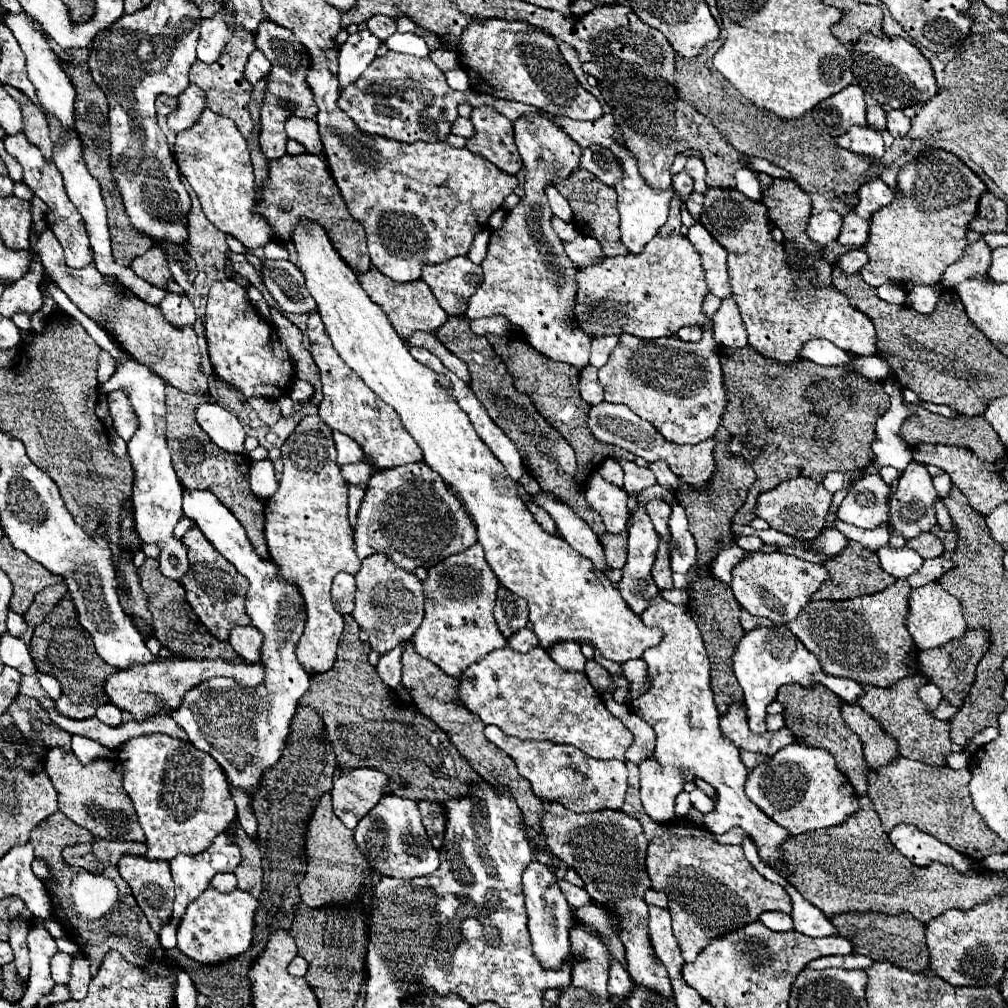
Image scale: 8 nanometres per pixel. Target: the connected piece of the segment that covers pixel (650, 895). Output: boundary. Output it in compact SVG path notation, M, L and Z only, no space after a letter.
M647 890L645 892L645 902L647 904L655 904L659 908L667 908L667 896L663 892L657 892L657 890Z

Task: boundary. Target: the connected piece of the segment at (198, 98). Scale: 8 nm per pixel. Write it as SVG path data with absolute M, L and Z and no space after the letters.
M193 84L183 94L179 94L177 100L179 100L177 108L171 112L171 116L167 116L167 126L175 134L181 132L183 128L189 128L199 118L199 112L203 112L205 108L203 90L195 88Z

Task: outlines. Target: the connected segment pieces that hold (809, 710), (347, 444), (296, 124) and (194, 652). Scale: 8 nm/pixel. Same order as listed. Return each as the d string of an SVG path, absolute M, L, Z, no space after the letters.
M785 684L777 692L777 702L785 706L785 726L795 734L797 744L811 746L811 748L823 748L831 752L835 758L835 764L839 772L843 772L851 786L855 788L857 796L863 796L867 792L867 762L863 760L861 752L861 740L859 736L845 724L841 716L841 700L823 684L815 684L811 688L805 688L801 684Z
M333 432L333 440L335 440L337 452L339 452L339 456L337 456L339 466L359 462L363 458L363 452L361 452L359 444L355 444L355 440L351 440L349 436L343 436L341 432Z
M291 116L287 120L287 136L293 138L293 140L297 140L297 142L301 142L301 144L305 144L305 148L307 148L309 154L321 154L323 152L315 120Z
M145 558L143 566L139 568L139 578L141 578L141 588L149 596L149 610L153 614L153 626L155 626L155 638L161 642L163 648L171 650L177 656L183 658L223 658L231 660L233 650L227 642L217 640L213 634L207 632L207 628L199 622L197 614L191 610L191 606L185 600L185 590L179 582L165 578L159 572L159 562Z

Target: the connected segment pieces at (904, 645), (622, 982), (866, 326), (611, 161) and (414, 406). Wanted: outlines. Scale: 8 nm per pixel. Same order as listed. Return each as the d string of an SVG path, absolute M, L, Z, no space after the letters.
M897 580L895 584L887 586L881 592L857 596L851 600L843 600L843 602L811 600L811 604L807 604L795 620L787 622L787 626L805 644L805 648L817 656L817 660L821 662L821 668L827 674L843 676L843 678L851 678L857 682L883 686L883 688L893 686L897 680L901 680L905 676L919 674L917 660L915 660L917 650L911 644L911 636L907 632L907 626L903 626L903 616L907 614L909 592L911 592L909 584L905 580Z
M613 962L613 968L609 970L609 994L617 998L627 998L633 994L633 980L619 962Z
M707 188L701 222L729 252L727 270L733 300L741 312L749 346L761 352L761 356L793 364L799 360L803 344L815 338L825 338L851 354L875 354L873 322L863 312L851 308L839 290L811 286L811 270L799 272L787 266L781 244L769 236L771 224L761 202L749 200L739 190Z
M589 146L589 148L581 148L581 166L585 170L589 170L591 174L595 174L603 184L607 186L615 186L617 182L623 180L623 168L617 162L615 154L605 148L605 146Z
M301 218L293 228L293 244L297 250L297 266L305 276L305 286L309 294L317 302L317 312L323 318L325 330L339 352L339 356L353 368L359 378L385 402L389 404L401 418L405 430L415 438L419 448L423 450L425 462L447 482L447 486L463 500L465 510L477 524L477 538L485 550L485 558L499 578L499 582L509 588L513 594L521 596L529 604L529 622L531 630L539 638L539 646L549 650L551 644L573 640L573 642L591 642L603 656L613 662L625 662L631 658L641 658L645 648L659 644L661 632L659 628L647 628L637 614L633 614L625 600L619 596L619 590L609 584L607 578L593 566L593 562L579 552L575 552L561 536L547 534L531 516L525 500L517 494L517 482L507 476L503 464L495 458L495 454L485 446L485 442L477 436L465 412L457 406L457 402L443 390L449 388L449 380L431 372L427 366L417 362L403 340L399 340L395 328L391 326L387 314L371 302L371 298L361 288L357 274L347 268L335 246L331 244L325 228L315 224L315 220Z

